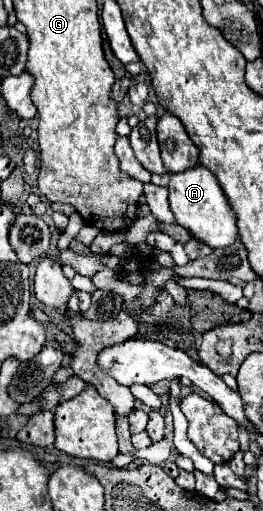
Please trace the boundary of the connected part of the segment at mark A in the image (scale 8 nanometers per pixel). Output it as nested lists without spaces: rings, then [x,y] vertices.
[[[198,164],[194,168],[188,168],[186,172],[170,174],[168,190],[170,190],[170,210],[174,212],[176,222],[184,226],[194,238],[198,238],[200,242],[212,248],[220,248],[236,242],[238,238],[236,214],[228,204],[218,180],[208,168]]]

